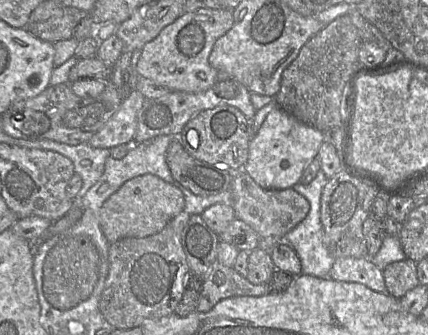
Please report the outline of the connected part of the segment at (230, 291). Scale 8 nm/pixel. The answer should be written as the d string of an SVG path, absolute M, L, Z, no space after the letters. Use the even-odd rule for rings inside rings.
M216 260L211 267L210 273L203 281L200 301L197 311L208 312L223 299L235 296L263 296L272 292L270 283L253 284L246 277L239 274L234 267L227 267Z

